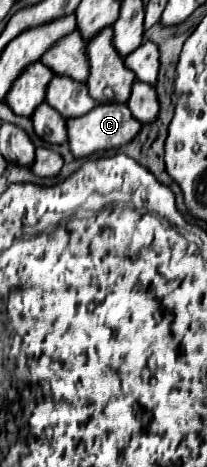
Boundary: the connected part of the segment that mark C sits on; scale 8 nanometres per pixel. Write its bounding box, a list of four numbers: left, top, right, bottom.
[67,103,141,159]

